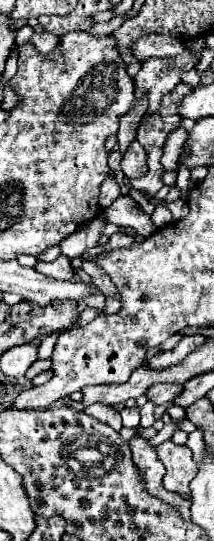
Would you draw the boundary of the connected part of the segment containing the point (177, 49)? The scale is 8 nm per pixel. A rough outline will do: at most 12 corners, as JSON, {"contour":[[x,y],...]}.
{"contour":[[147,35],[133,45],[141,61],[177,57],[185,45],[167,35]]}

